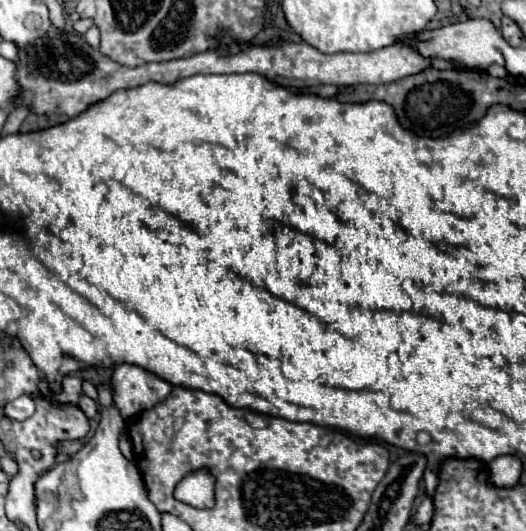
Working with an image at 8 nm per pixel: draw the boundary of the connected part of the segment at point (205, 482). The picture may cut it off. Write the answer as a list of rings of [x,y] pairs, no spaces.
[[[208,468],[194,470],[186,474],[178,486],[174,488],[176,500],[194,506],[194,508],[214,508],[214,488],[216,488],[216,478]]]

